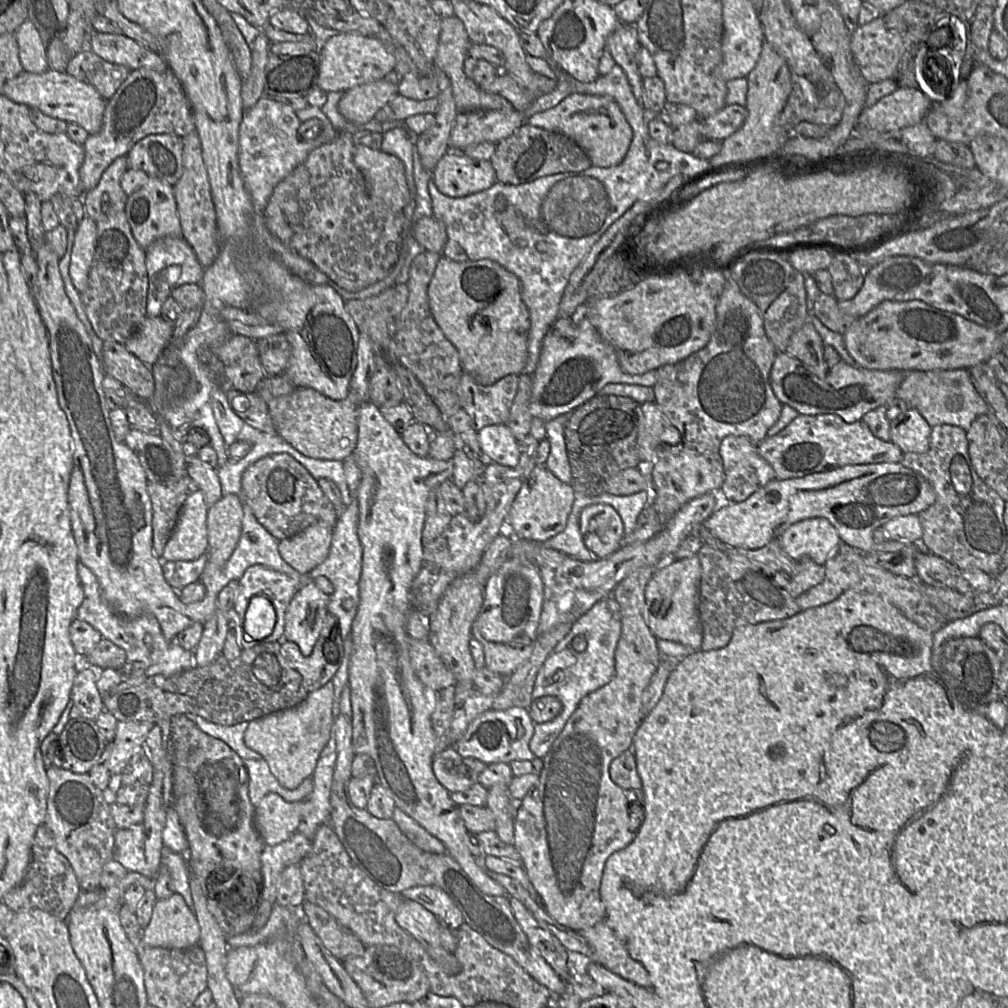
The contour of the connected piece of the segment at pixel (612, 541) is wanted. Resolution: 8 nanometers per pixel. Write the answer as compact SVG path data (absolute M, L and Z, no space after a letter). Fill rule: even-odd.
M609 505L583 508L579 515L579 529L586 548L598 559L611 555L625 542L621 517Z

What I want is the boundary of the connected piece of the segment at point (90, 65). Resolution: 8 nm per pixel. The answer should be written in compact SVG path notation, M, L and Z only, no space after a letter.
M83 49L69 61L65 72L91 85L105 101L108 101L126 80L130 70L103 60L90 49Z

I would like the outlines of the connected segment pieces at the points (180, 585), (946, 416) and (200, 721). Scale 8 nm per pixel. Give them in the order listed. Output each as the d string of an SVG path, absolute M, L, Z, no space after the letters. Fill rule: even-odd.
M207 553L191 561L163 561L164 578L174 590L180 592L189 584L199 580L208 561Z
M967 369L905 372L895 398L918 410L931 427L949 424L968 430L977 417L988 412L987 404L975 389Z
M200 716L188 717L193 720L200 730L225 742L244 760L263 759L259 753L250 749L244 742L244 734L250 721L241 722L232 726L224 726L208 721Z

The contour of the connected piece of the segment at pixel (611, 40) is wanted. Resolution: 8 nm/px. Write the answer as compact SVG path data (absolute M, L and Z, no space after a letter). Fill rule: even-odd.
M620 24L606 41L606 49L610 52L615 64L624 71L637 102L645 108L643 78L639 73L637 63L637 56L641 48L634 24Z

